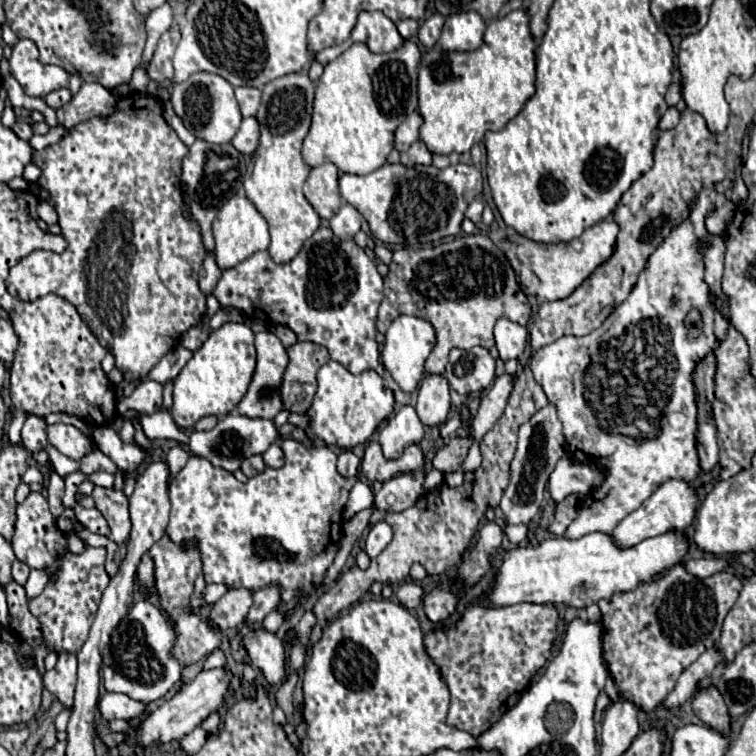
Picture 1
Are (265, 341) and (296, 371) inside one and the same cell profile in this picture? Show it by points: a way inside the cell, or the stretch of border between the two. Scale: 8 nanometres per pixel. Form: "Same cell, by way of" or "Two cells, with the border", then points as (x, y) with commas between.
Two cells, with the border (283, 410), (284, 404), (282, 403), (280, 389), (284, 371), (286, 370), (286, 367), (289, 363), (287, 348)

